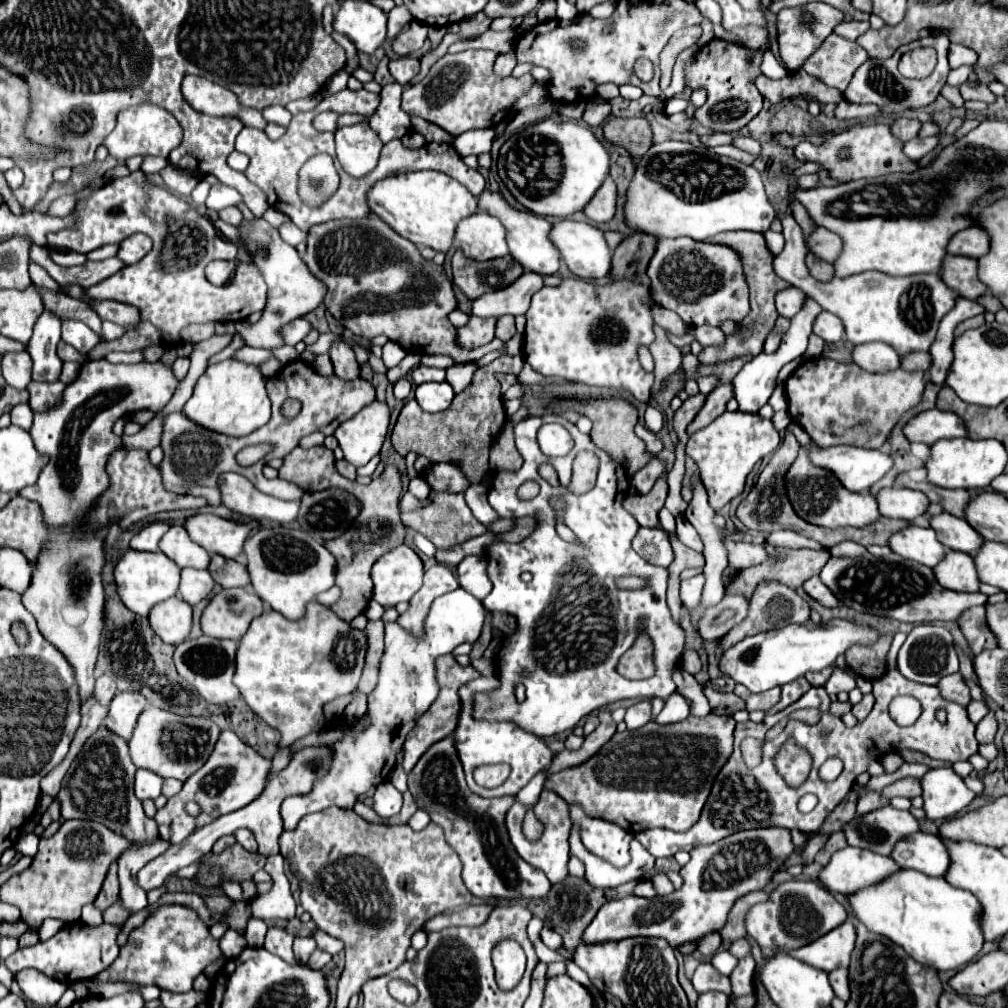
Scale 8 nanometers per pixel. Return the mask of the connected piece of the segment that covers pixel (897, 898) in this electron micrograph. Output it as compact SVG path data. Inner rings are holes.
M896 870L888 878L880 880L874 886L862 888L856 894L848 894L848 902L852 908L852 914L874 934L882 934L890 938L894 944L902 946L916 962L930 966L934 970L954 970L954 968L964 968L970 964L978 952L982 950L984 936L978 926L978 916L980 916L980 904L976 902L974 894L962 888L950 886L944 878L934 878L926 876L918 870Z

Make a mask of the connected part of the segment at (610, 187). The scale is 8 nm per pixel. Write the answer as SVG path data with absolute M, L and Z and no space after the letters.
M608 176L598 192L592 196L588 206L584 208L584 214L594 222L610 222L616 210L616 184Z

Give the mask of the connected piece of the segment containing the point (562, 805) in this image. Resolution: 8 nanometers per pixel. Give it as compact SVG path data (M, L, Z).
M542 790L542 794L540 794L536 806L532 808L534 814L538 816L538 820L542 820L544 826L546 826L546 830L544 830L544 834L542 834L542 838L540 838L538 842L528 842L528 840L524 838L522 830L520 830L520 824L522 824L522 820L524 820L526 810L528 810L528 808L526 808L524 804L520 804L520 802L516 802L516 804L508 810L506 826L508 826L508 832L510 832L510 840L512 840L512 844L516 846L516 852L518 852L530 866L542 870L542 872L548 876L548 880L550 880L552 884L562 882L562 880L568 876L568 856L570 856L570 852L568 852L568 834L570 834L570 828L572 828L572 820L570 820L568 804L566 804L556 792L552 792L552 790Z

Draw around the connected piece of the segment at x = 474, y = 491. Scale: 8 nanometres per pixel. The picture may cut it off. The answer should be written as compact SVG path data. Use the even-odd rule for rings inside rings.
M470 484L470 488L466 490L466 504L470 506L472 514L474 514L484 526L488 526L490 522L498 520L496 512L490 508L490 504L488 504L488 500L486 500L484 484Z

